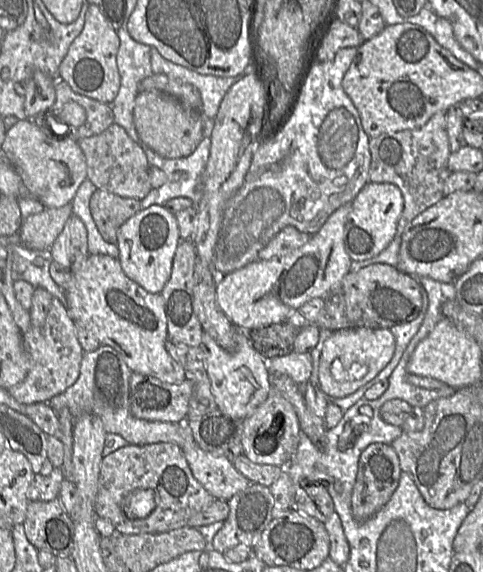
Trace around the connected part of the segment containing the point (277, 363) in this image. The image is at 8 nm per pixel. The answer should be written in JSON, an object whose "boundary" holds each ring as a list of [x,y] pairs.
{"boundary":[[[309,352],[297,353],[264,358],[268,372],[287,375],[297,384],[305,384],[309,381],[312,371],[312,360]]]}

